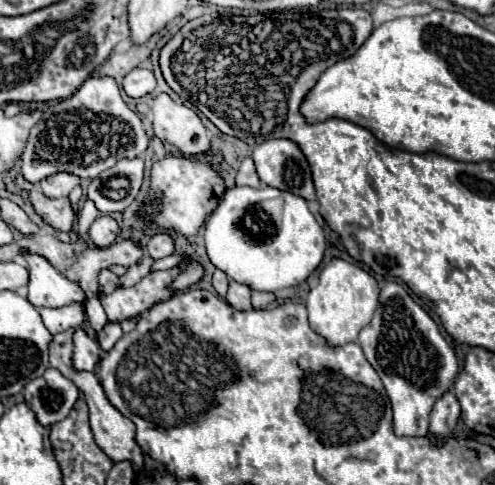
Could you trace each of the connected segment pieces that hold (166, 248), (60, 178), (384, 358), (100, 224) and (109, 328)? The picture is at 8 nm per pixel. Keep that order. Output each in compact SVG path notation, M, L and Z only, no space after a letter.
M157 232L147 240L147 254L153 256L155 260L173 254L173 250L175 250L175 240L169 232Z
M65 172L51 174L49 178L43 178L39 182L39 186L47 198L63 198L79 184L81 184L81 178L77 178L75 174L65 174Z
M387 282L379 296L373 320L361 330L359 344L365 358L375 368L393 406L393 426L397 436L426 437L433 402L451 390L459 374L453 348L441 336L433 318L397 282Z
M99 214L95 218L95 222L91 224L91 228L89 228L89 238L99 248L111 246L115 242L117 234L119 234L117 222L111 216L103 216L103 214Z
M107 324L107 326L97 334L97 340L99 340L99 344L101 344L103 350L111 350L121 336L123 336L123 330L121 330L119 324Z

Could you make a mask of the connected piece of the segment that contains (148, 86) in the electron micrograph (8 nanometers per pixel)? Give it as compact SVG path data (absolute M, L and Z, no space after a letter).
M143 68L131 70L123 78L123 90L131 98L141 98L141 96L151 94L155 90L155 76L153 76L153 72L151 70L143 70Z

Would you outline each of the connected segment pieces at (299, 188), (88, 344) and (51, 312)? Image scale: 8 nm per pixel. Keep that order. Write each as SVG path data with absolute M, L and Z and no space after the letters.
M267 140L253 150L259 180L267 186L315 200L309 164L303 152L291 140Z
M77 328L73 334L73 368L77 372L93 372L99 362L99 344L89 338L83 328Z
M69 304L63 308L41 308L43 324L51 334L65 332L67 328L77 328L85 320L85 306L83 304Z

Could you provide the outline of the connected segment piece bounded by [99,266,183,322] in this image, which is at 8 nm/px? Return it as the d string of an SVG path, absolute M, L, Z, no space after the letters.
M181 266L151 272L131 288L119 286L111 294L99 294L99 300L107 312L109 322L123 322L127 318L137 318L157 302L173 298L175 290L171 290L171 284L181 272L183 272Z

